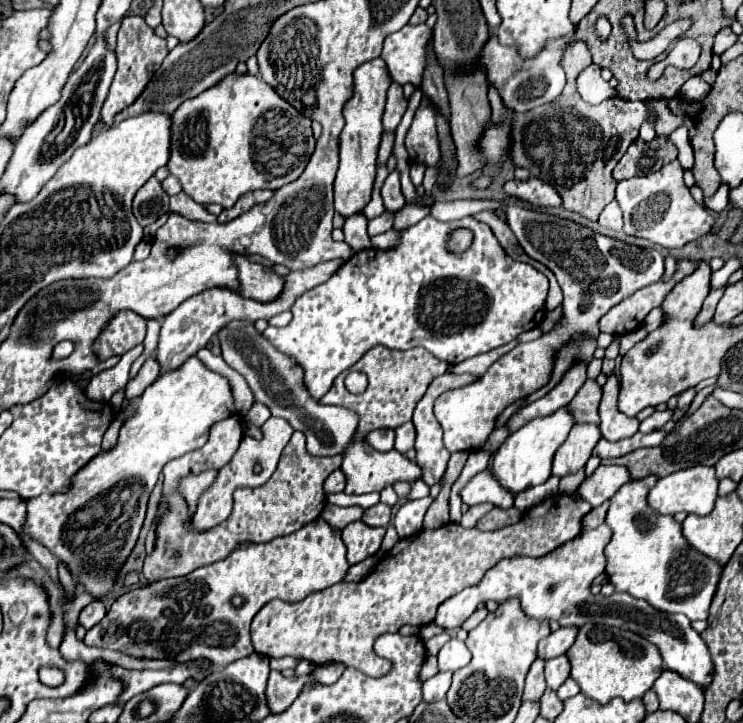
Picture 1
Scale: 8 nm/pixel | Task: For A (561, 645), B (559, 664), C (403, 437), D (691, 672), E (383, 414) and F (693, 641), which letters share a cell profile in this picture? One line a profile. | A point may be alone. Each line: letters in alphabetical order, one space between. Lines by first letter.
A
B
C
D F
E

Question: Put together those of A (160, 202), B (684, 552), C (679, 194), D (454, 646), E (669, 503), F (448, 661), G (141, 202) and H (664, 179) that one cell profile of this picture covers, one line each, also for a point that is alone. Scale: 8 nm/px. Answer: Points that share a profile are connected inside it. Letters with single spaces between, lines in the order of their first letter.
A G
B
C H
D F
E

